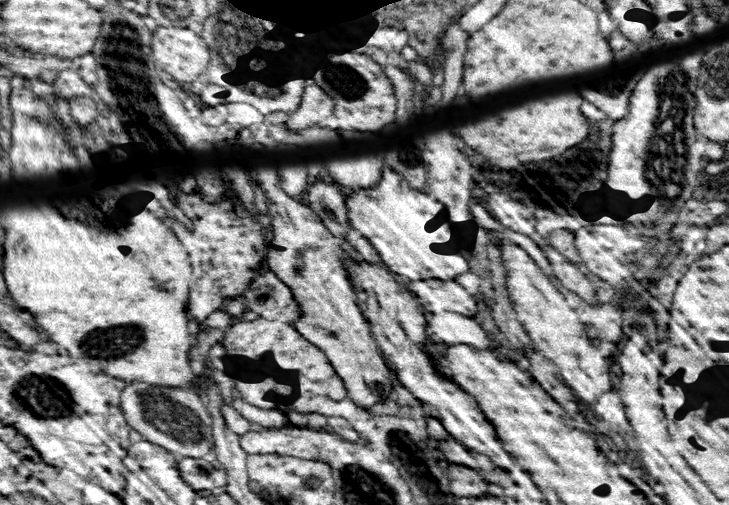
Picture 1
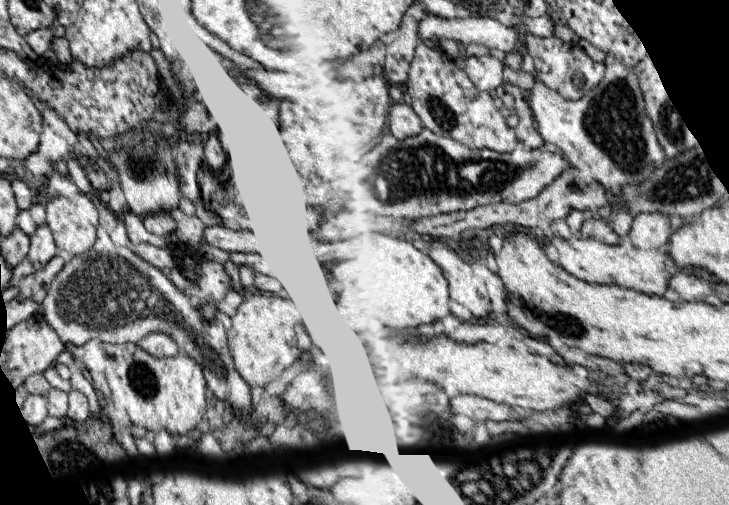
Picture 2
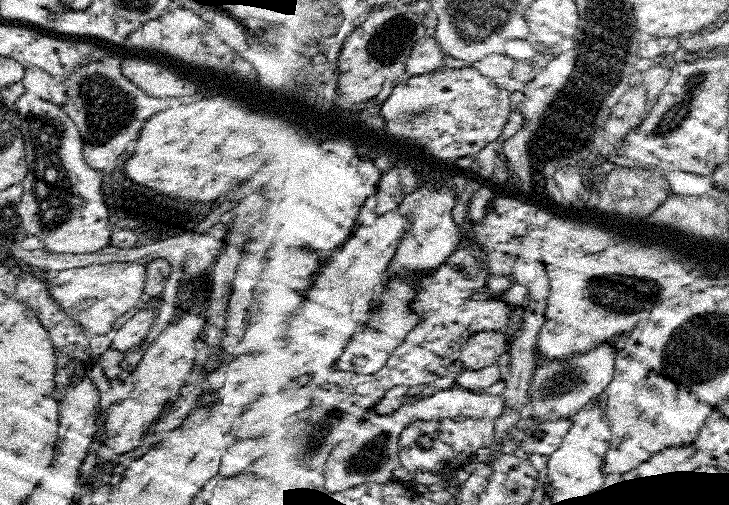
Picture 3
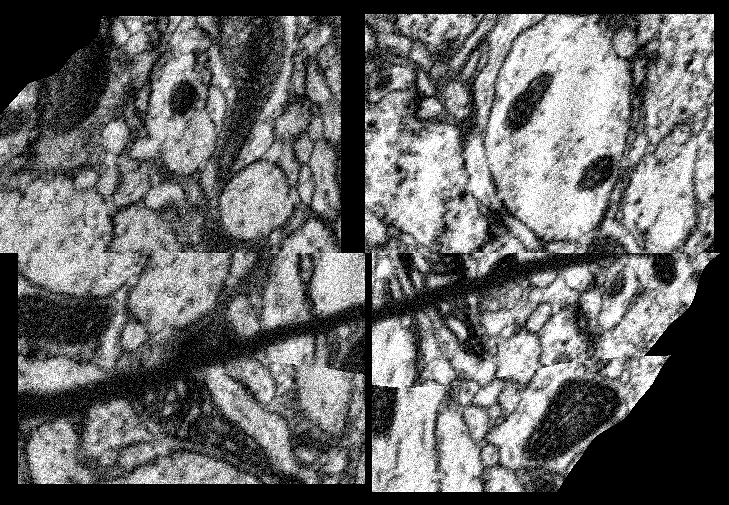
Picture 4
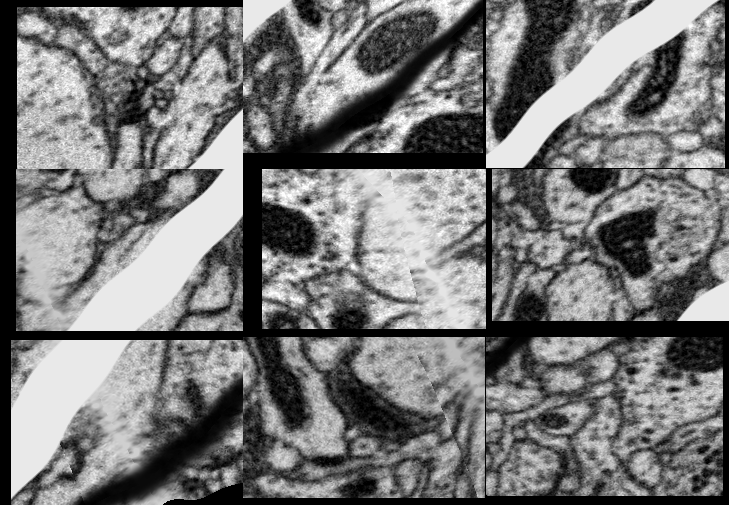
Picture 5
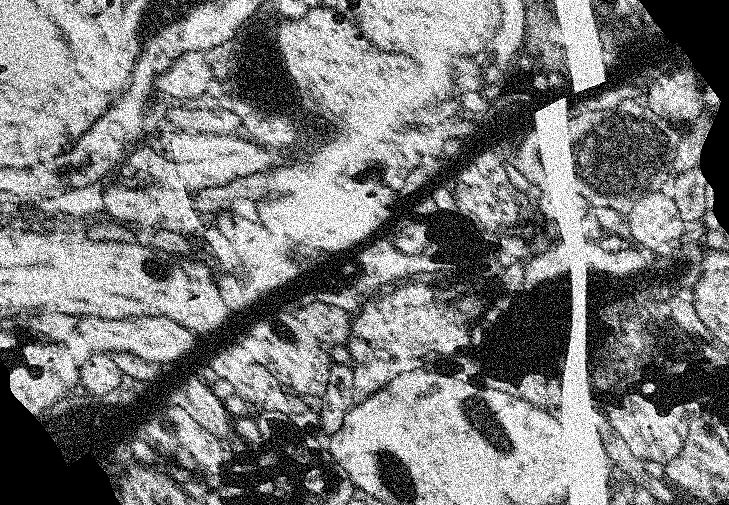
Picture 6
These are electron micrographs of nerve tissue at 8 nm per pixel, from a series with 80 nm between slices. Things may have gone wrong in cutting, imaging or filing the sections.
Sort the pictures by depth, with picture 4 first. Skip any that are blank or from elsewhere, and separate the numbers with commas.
4, 2, 6, 1, 3, 5

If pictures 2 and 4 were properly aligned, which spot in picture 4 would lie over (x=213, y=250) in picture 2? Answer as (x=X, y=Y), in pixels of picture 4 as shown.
(x=322, y=132)

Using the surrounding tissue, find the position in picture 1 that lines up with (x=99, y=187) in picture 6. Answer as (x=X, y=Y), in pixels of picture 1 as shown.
(x=610, y=380)

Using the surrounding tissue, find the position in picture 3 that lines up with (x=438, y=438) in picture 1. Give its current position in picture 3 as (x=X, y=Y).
(x=294, y=408)

